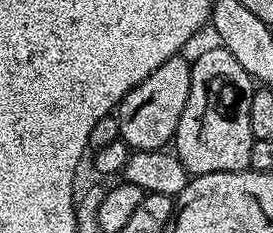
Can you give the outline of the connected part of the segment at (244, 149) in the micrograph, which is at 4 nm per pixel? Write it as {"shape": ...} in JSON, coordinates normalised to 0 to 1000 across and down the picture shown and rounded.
{"shape":[[[813,202],[758,210],[729,249],[700,262],[700,352],[692,425],[678,425],[678,476],[663,476],[663,528],[634,592],[634,652],[700,751],[766,751],[769,742],[883,742],[919,721],[919,652],[938,605],[927,545],[912,545],[912,442],[941,378],[938,352]]]}

